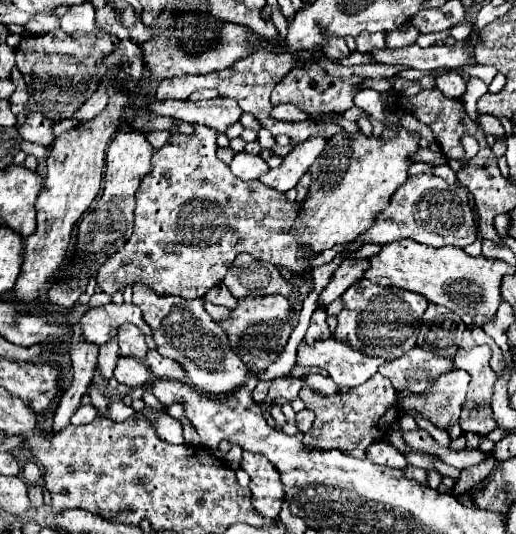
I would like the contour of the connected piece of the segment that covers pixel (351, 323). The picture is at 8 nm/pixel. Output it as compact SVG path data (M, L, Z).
M361 279L353 287L349 287L341 295L341 299L343 311L337 315L339 323L333 333L337 341L343 341L353 349L365 351L371 357L383 357L385 361L397 359L415 347L421 317L429 305L419 293L409 293L393 287L379 287L367 279Z

